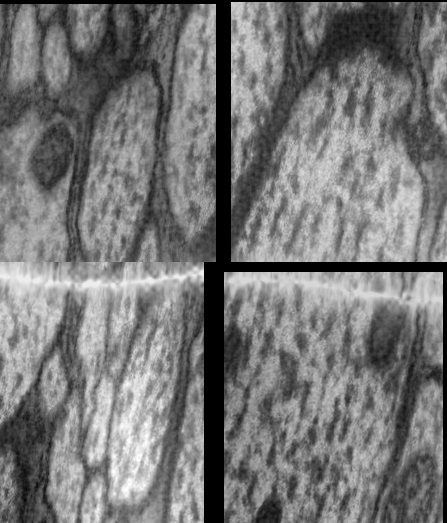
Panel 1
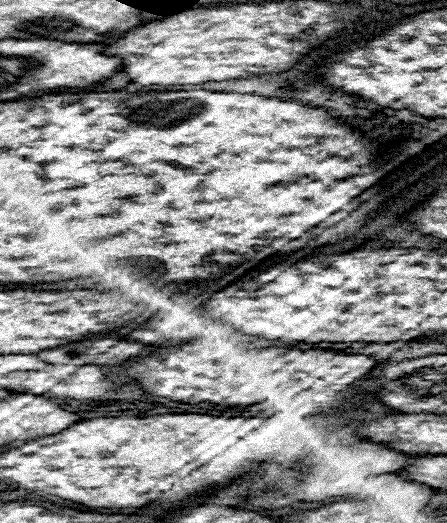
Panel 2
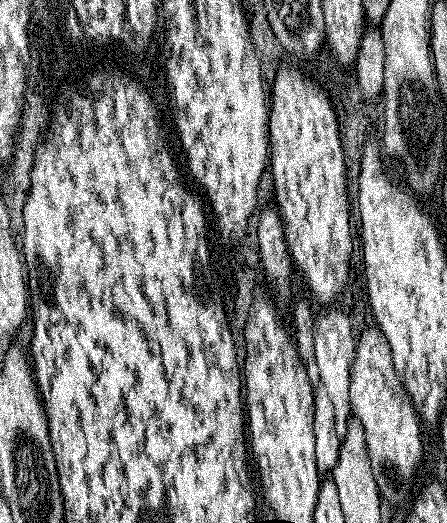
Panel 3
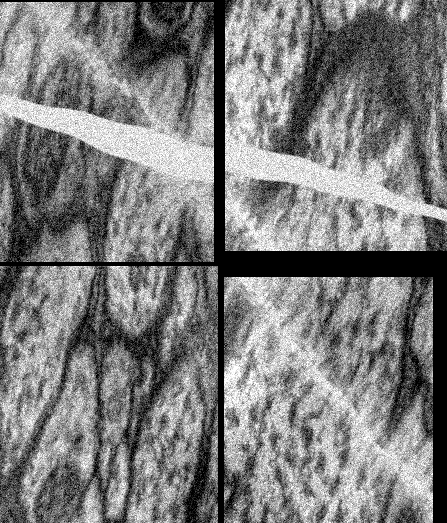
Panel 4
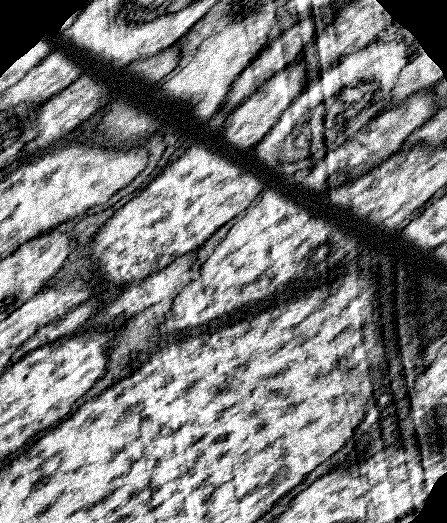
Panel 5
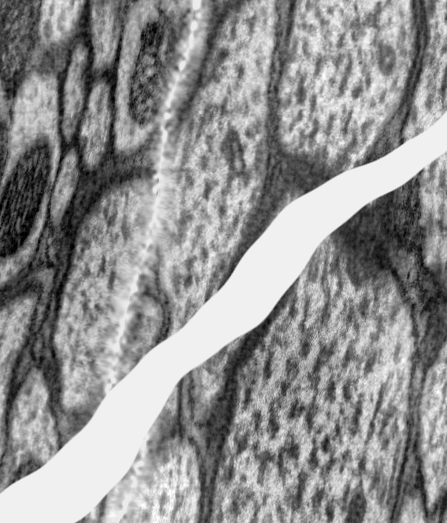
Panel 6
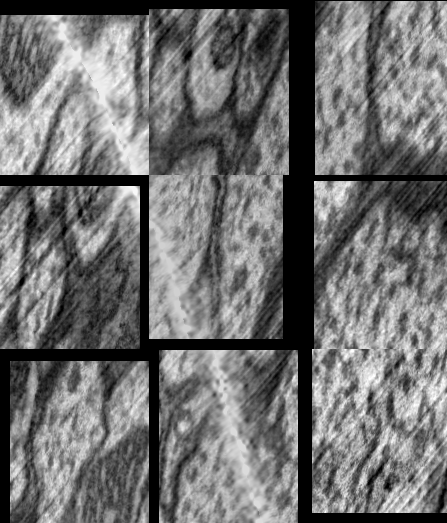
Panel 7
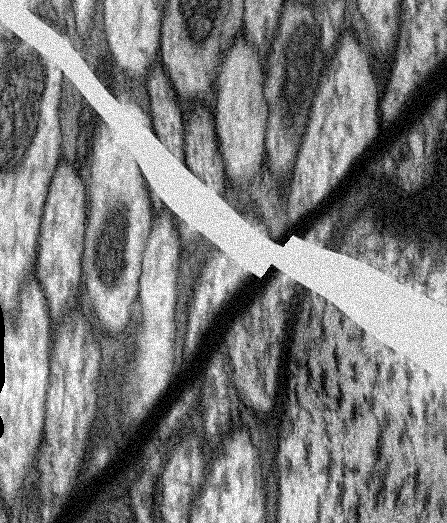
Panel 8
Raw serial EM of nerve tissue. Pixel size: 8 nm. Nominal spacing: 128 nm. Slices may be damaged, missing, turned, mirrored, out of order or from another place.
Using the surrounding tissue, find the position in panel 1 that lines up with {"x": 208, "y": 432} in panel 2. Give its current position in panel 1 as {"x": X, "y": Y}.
{"x": 54, "y": 224}

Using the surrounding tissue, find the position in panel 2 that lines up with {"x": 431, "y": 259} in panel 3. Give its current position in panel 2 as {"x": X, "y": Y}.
{"x": 135, "y": 479}

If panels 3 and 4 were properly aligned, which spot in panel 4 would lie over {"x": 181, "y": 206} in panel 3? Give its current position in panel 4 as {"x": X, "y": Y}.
{"x": 267, "y": 211}

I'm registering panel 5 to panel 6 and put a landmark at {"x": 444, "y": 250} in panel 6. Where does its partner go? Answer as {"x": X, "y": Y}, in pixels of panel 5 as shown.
{"x": 424, "y": 404}

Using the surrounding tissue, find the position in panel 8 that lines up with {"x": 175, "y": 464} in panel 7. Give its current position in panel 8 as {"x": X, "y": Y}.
{"x": 180, "y": 500}

